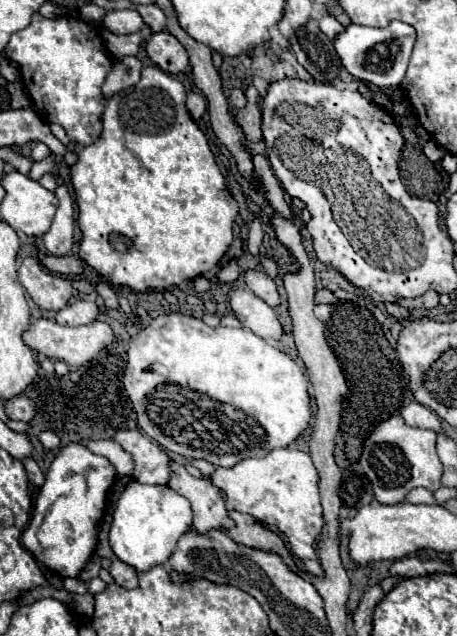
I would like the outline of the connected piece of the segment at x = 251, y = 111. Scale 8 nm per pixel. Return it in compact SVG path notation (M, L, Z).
M255 86L247 88L247 106L243 110L233 110L237 122L245 132L247 142L261 142L261 110L259 110L259 92Z

